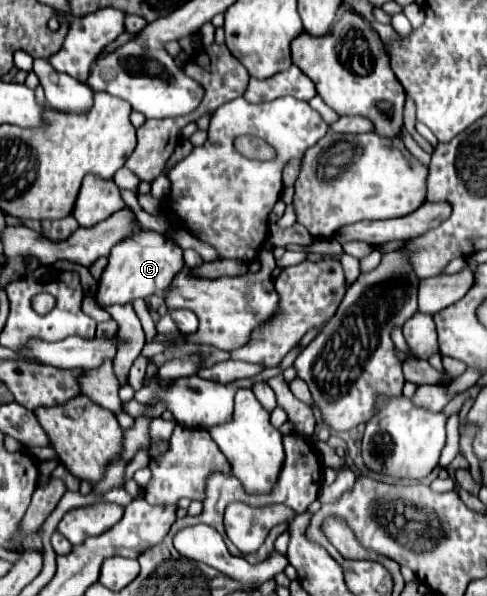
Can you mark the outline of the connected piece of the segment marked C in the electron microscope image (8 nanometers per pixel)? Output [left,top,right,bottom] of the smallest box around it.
[96,228,184,308]

